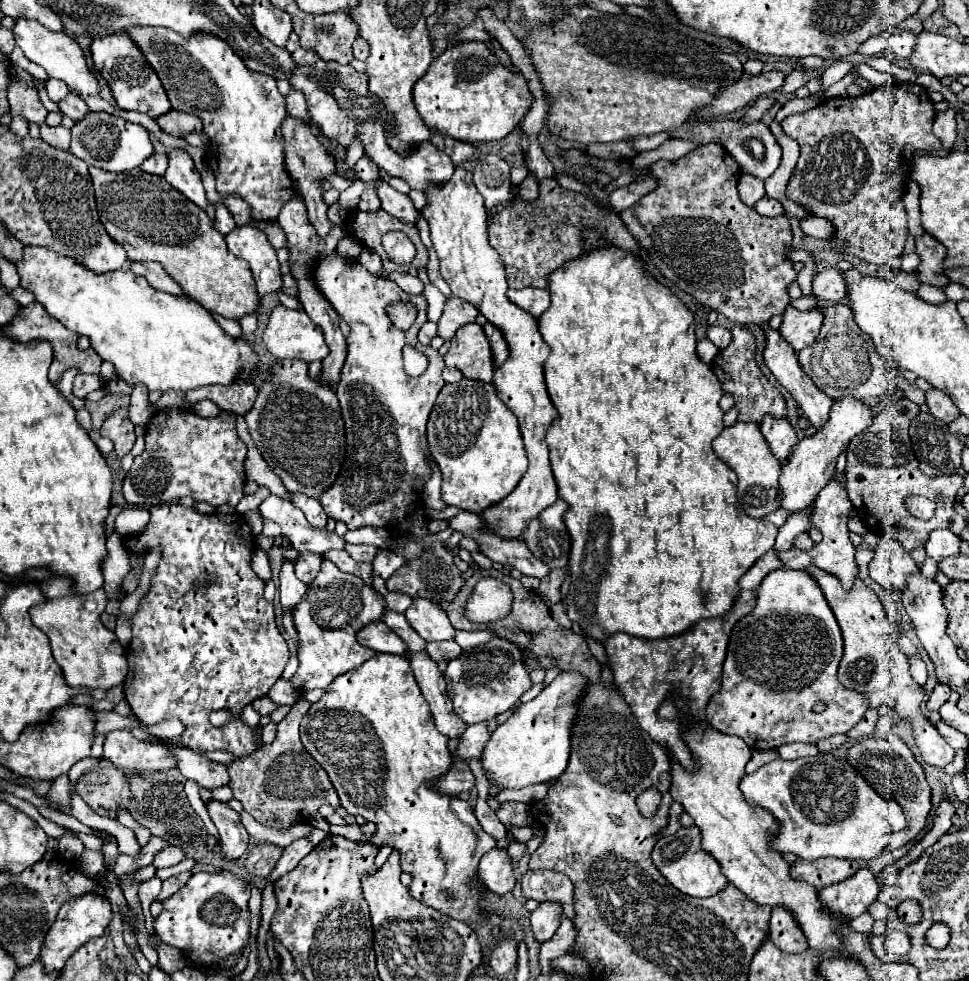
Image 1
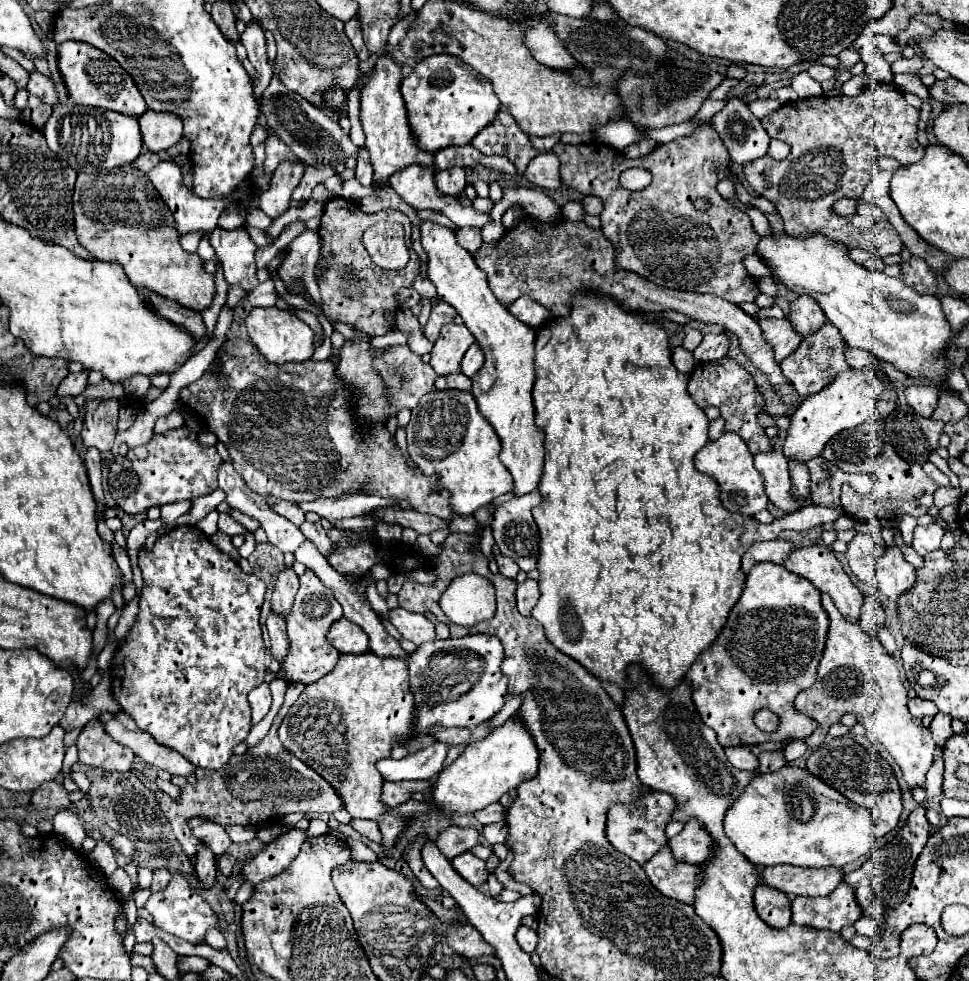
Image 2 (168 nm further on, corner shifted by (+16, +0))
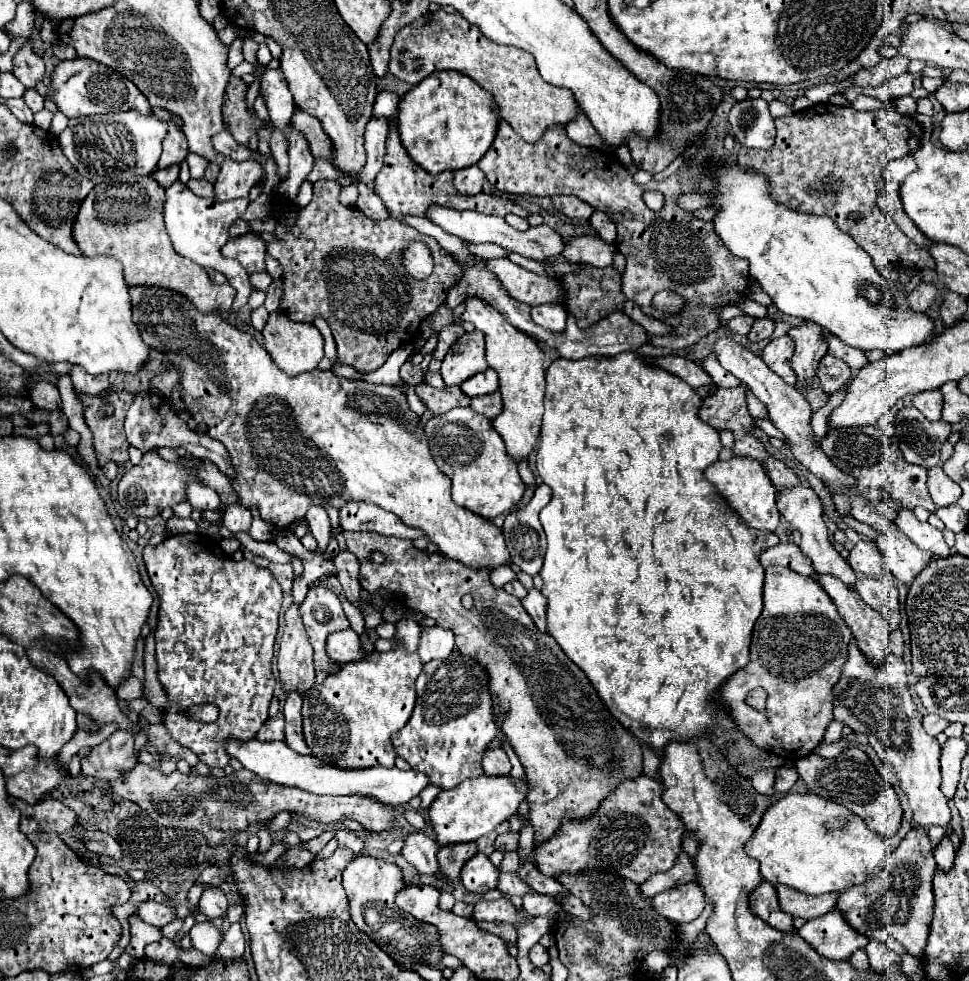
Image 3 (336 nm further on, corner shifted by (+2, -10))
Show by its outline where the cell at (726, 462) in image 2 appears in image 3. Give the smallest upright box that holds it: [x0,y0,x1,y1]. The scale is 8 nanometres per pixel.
[704,455,780,531]

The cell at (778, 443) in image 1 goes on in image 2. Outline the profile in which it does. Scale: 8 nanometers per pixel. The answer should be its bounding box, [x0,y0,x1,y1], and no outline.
[754,451,808,515]

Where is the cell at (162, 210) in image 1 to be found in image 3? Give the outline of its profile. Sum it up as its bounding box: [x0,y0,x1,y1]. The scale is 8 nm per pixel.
[74,175,236,315]

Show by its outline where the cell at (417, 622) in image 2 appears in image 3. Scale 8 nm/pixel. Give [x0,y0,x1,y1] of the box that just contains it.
[418,625,454,663]

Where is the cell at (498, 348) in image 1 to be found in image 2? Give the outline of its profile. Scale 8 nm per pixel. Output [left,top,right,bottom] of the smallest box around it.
[460,343,484,377]

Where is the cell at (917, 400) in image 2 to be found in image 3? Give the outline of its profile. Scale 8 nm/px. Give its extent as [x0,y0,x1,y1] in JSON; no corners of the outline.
[914,391,944,421]

